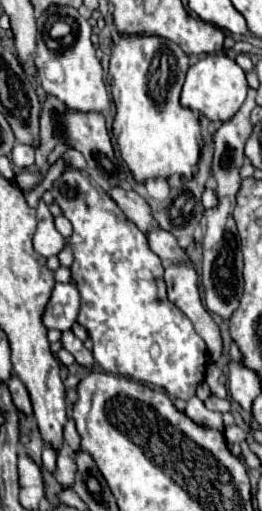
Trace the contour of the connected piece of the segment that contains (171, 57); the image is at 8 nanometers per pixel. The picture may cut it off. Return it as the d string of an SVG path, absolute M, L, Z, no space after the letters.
M119 36L111 48L107 81L115 102L113 136L135 180L145 182L147 178L169 178L171 174L191 178L195 172L201 150L199 118L191 108L179 104L187 68L187 54L159 36Z

